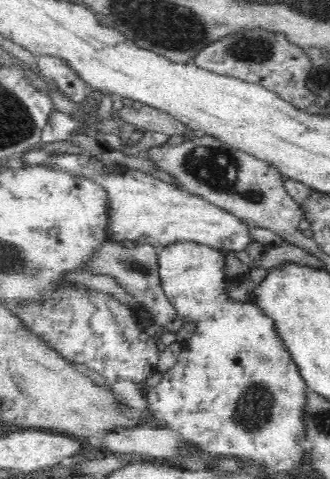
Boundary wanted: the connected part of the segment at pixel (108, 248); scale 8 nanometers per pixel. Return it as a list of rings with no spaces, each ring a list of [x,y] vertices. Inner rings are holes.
[[[106,239],[100,246],[95,247],[91,252],[91,258],[82,264],[83,271],[91,272],[94,275],[112,276],[116,282],[136,300],[142,303],[142,307],[153,316],[155,324],[166,326],[177,317],[177,311],[166,296],[161,285],[160,266],[158,263],[159,249],[146,245],[127,244]]]

